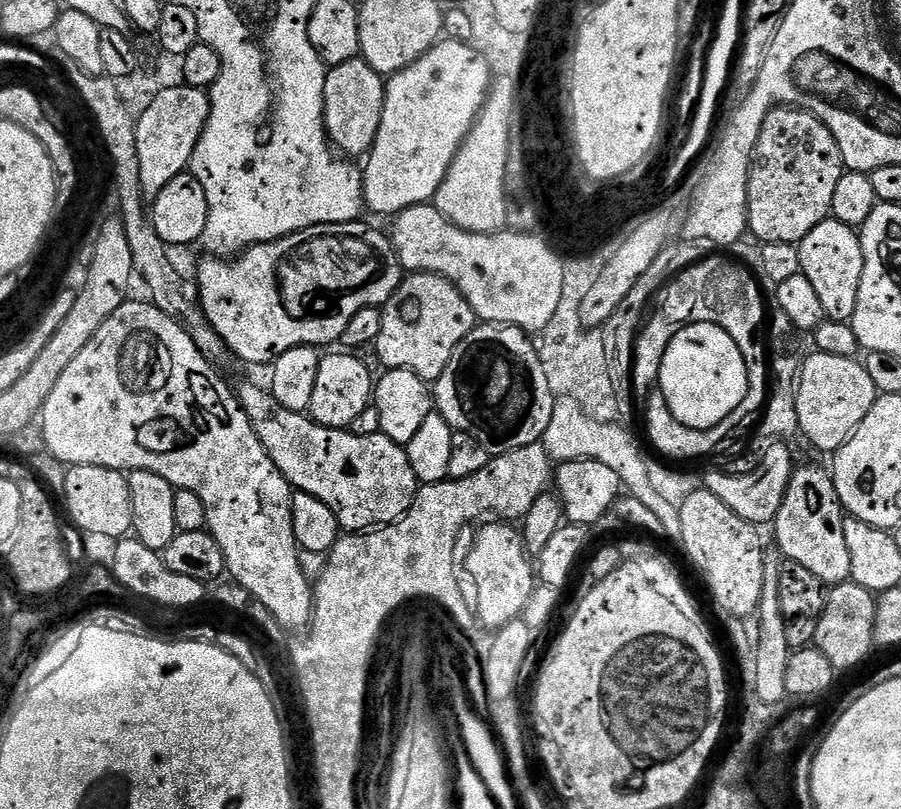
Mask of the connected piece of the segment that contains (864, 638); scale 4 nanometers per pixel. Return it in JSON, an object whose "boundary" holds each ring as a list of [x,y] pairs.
{"boundary":[[[854,583],[837,584],[828,593],[828,601],[818,622],[814,646],[837,670],[856,668],[874,649],[876,596]]]}

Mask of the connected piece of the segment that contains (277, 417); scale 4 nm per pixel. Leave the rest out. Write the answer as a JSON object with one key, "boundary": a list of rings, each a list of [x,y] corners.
{"boundary":[[[244,384],[241,388],[235,389],[235,394],[242,410],[254,426],[254,434],[258,434],[274,466],[278,466],[278,470],[296,492],[305,492],[318,498],[318,502],[326,502],[326,506],[334,510],[334,518],[338,518],[345,533],[364,534],[385,524],[395,524],[400,517],[408,513],[416,497],[418,481],[410,466],[405,445],[394,443],[383,432],[370,434],[370,438],[358,438],[358,434],[350,430],[327,428],[317,424],[311,415],[286,410],[286,406],[282,406],[282,402],[273,398],[267,387],[259,388],[256,384]]]}

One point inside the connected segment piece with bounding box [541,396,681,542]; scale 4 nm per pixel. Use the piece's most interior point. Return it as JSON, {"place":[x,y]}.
{"place":[572,434]}

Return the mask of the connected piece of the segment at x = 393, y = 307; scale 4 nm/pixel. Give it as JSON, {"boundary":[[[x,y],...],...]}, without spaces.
{"boundary":[[[417,272],[408,274],[401,279],[396,293],[388,299],[382,308],[382,330],[375,342],[375,350],[385,369],[405,368],[418,378],[434,382],[446,370],[458,342],[466,338],[478,323],[475,310],[466,302],[462,293],[451,284],[445,276],[438,276],[435,272]]]}

